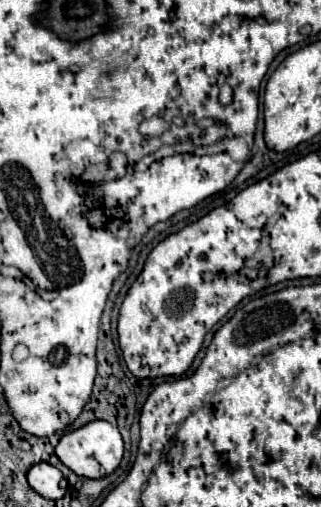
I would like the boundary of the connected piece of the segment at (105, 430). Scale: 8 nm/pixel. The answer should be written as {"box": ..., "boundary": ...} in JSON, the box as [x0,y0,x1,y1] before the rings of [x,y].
{"box":[56,420,124,478],"boundary":[[[92,420],[86,426],[66,432],[58,446],[56,446],[56,456],[78,476],[86,476],[86,478],[102,478],[108,476],[110,472],[114,472],[122,460],[124,454],[124,444],[122,444],[122,436],[118,432],[116,426],[112,426],[106,420]]]}

